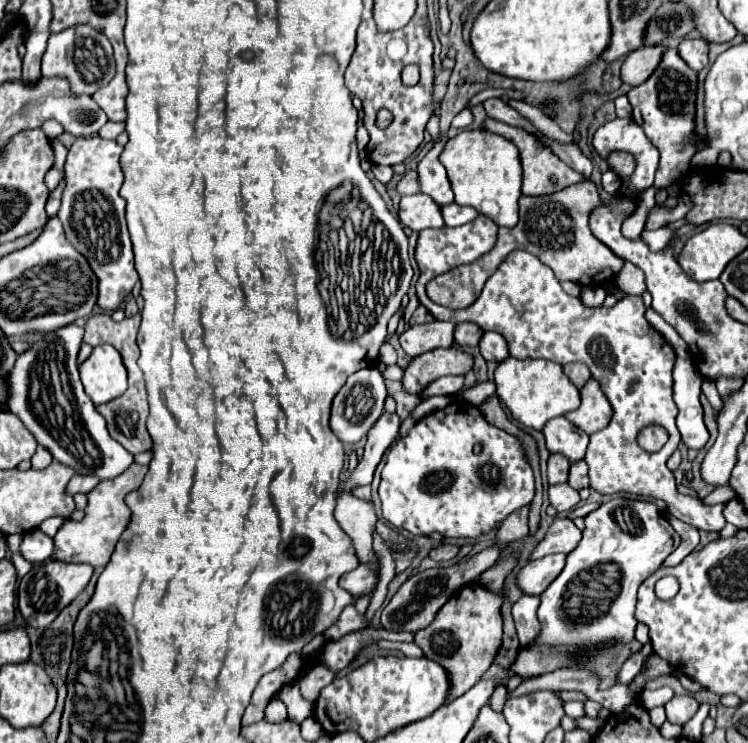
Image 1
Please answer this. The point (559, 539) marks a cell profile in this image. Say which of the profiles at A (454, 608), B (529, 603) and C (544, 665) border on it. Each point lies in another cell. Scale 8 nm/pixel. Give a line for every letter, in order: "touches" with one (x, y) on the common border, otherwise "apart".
A: apart
B: apart
C: touches (577, 544)

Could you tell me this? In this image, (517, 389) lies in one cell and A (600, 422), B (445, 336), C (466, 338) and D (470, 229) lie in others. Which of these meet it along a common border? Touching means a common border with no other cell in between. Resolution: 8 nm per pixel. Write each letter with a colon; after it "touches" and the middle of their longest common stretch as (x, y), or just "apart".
A: touches (579, 404)
B: apart
C: apart
D: touches (536, 358)

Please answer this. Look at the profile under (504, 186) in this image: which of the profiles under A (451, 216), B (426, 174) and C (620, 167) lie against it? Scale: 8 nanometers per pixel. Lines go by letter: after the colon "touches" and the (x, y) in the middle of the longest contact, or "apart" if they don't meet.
A: touches (466, 205)
B: touches (446, 170)
C: apart

